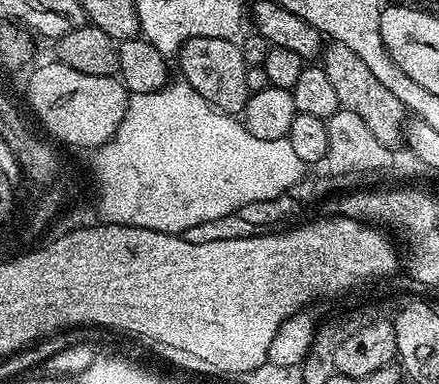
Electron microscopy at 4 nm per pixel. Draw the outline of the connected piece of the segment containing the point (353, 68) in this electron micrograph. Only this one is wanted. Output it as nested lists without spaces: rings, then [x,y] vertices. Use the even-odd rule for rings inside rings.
[[[330,41],[320,55],[319,65],[327,72],[330,83],[335,87],[341,109],[355,112],[383,145],[393,148],[396,142],[402,141],[403,127],[407,122],[405,106],[391,96],[388,88],[379,84],[379,79],[367,68],[367,64],[363,64],[363,60],[359,60],[359,56],[355,56],[355,52],[351,52],[351,48],[347,48],[347,44]]]

